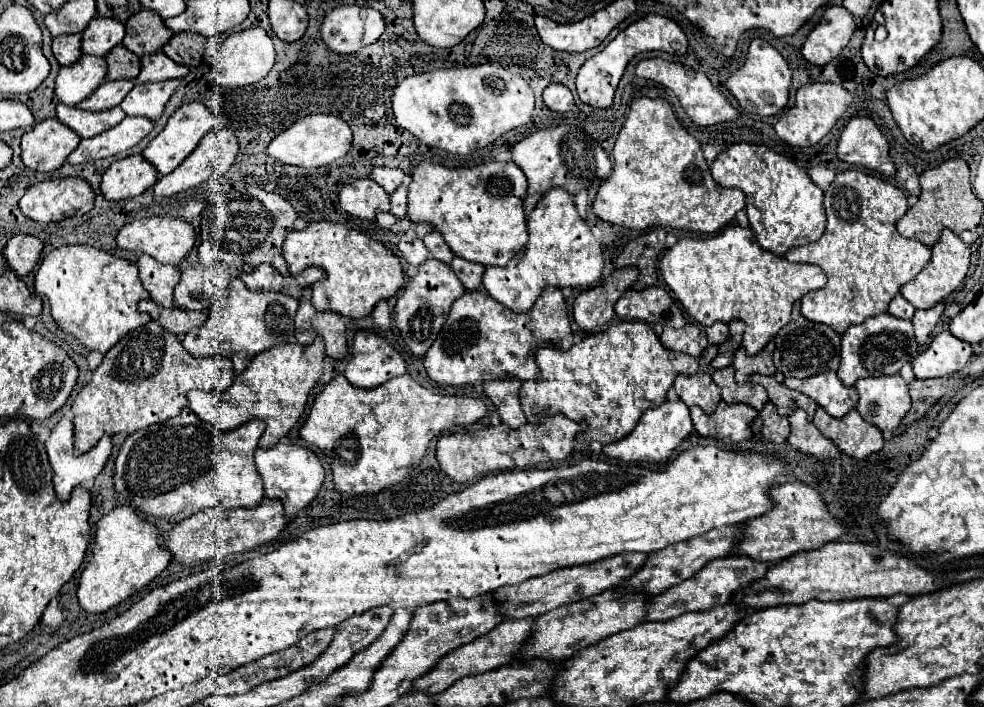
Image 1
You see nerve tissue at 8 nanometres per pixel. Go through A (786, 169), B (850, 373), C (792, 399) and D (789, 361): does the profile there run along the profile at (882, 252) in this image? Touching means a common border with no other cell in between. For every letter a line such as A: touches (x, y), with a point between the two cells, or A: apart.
A: touches (823, 231)
B: touches (864, 320)
C: apart
D: touches (817, 322)

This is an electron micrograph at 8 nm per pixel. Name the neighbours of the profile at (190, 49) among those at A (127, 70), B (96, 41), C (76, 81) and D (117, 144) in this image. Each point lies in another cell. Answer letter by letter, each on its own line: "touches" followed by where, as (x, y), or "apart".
A: apart
B: apart
C: apart
D: apart

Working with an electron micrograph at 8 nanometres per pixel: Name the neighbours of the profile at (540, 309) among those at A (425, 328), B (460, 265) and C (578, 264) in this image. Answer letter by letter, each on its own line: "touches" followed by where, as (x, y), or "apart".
A: touches (444, 322)
B: touches (473, 290)
C: touches (514, 310)

